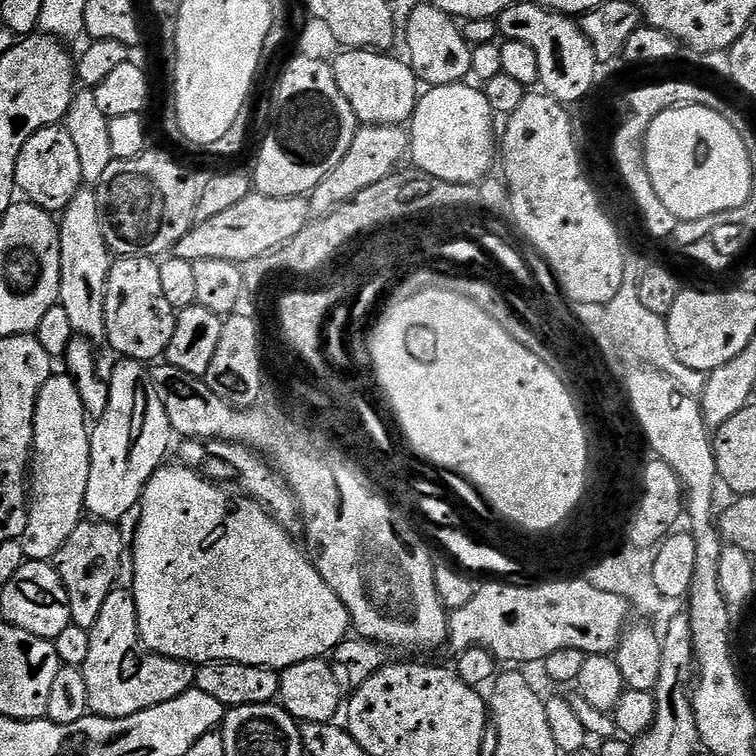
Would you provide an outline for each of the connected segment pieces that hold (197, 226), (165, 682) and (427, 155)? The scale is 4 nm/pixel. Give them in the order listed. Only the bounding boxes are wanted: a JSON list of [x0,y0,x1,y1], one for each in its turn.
[[174,191,310,266],[82,586,196,718],[408,82,498,185]]

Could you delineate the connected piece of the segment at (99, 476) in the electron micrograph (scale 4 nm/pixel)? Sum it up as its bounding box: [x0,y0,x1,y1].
[85,360,174,522]

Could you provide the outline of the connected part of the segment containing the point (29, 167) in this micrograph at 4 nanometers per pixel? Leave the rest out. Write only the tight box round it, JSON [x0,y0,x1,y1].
[16,126,83,214]

